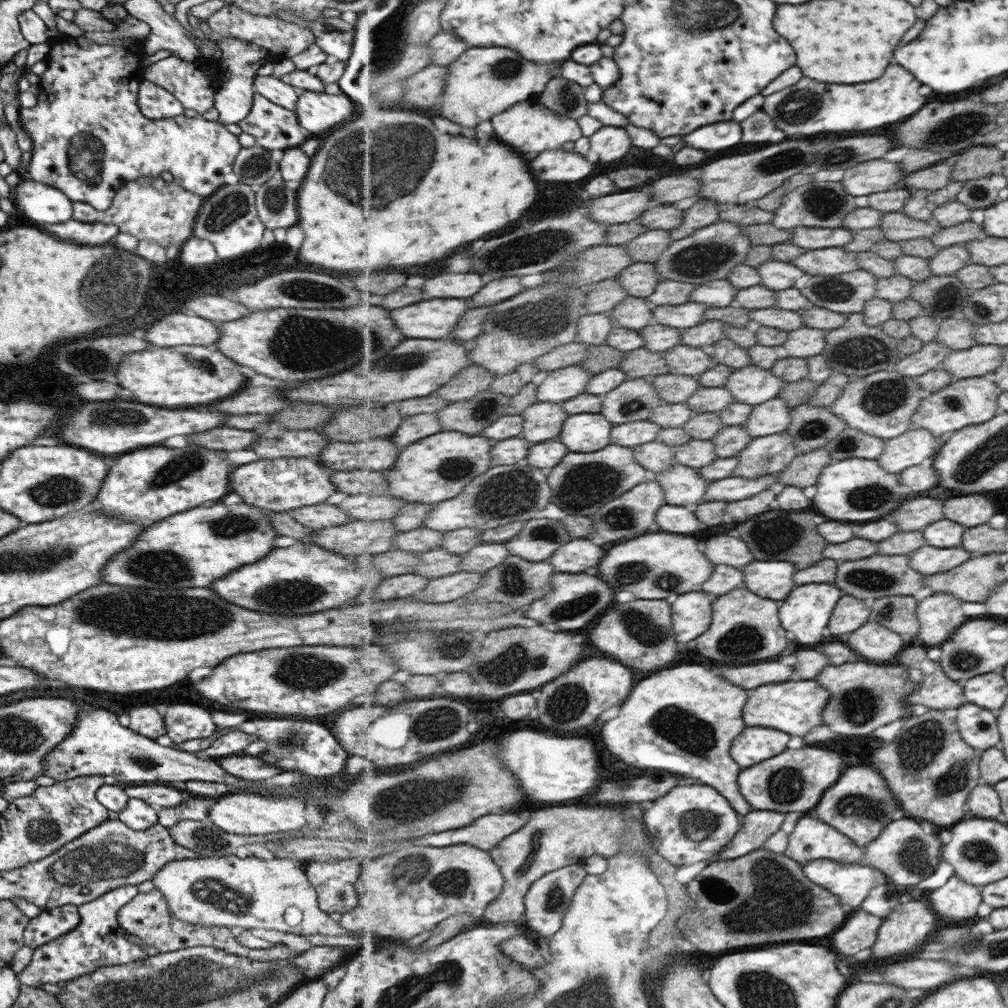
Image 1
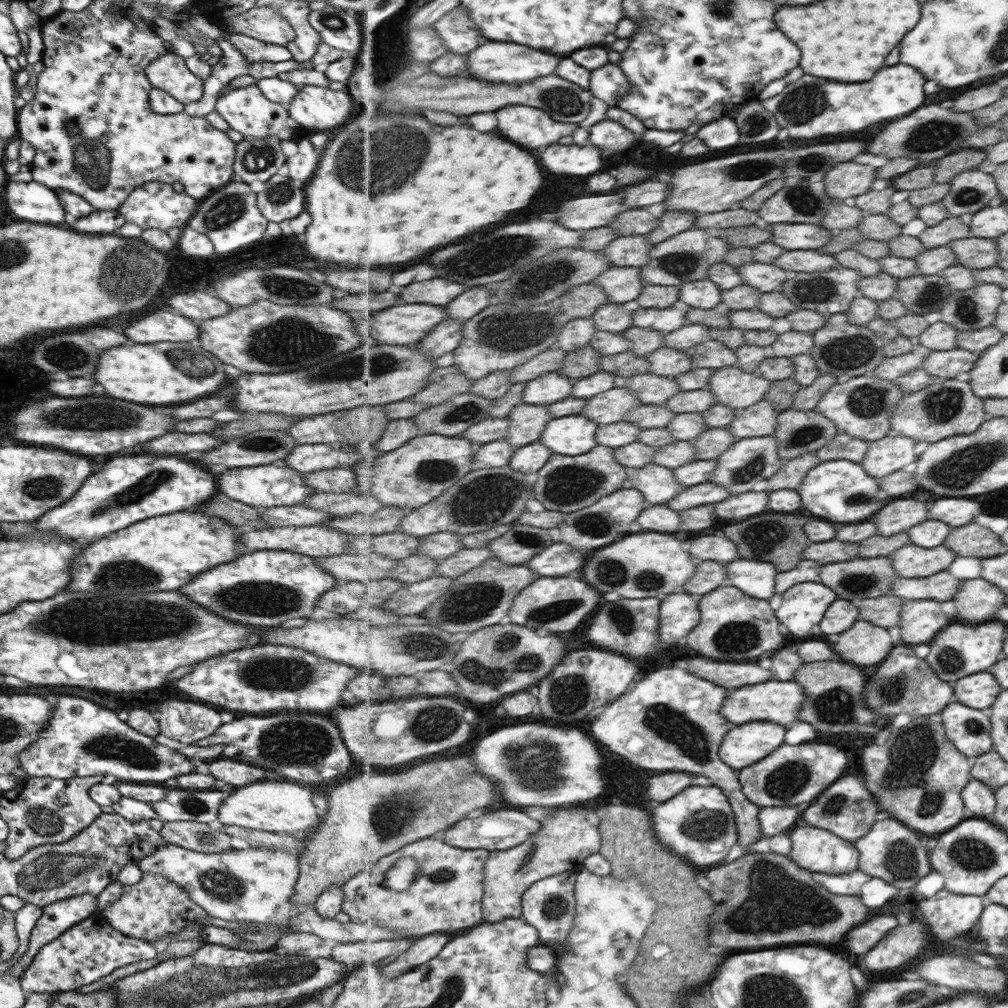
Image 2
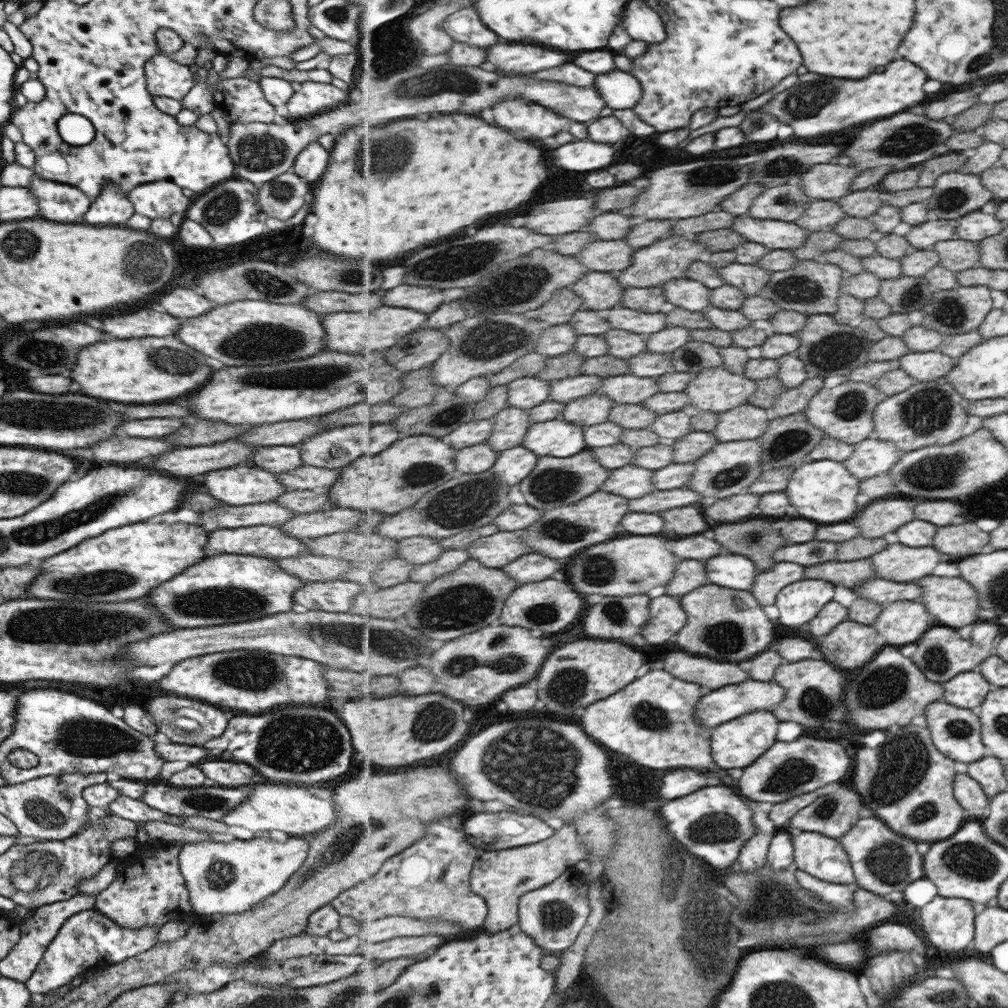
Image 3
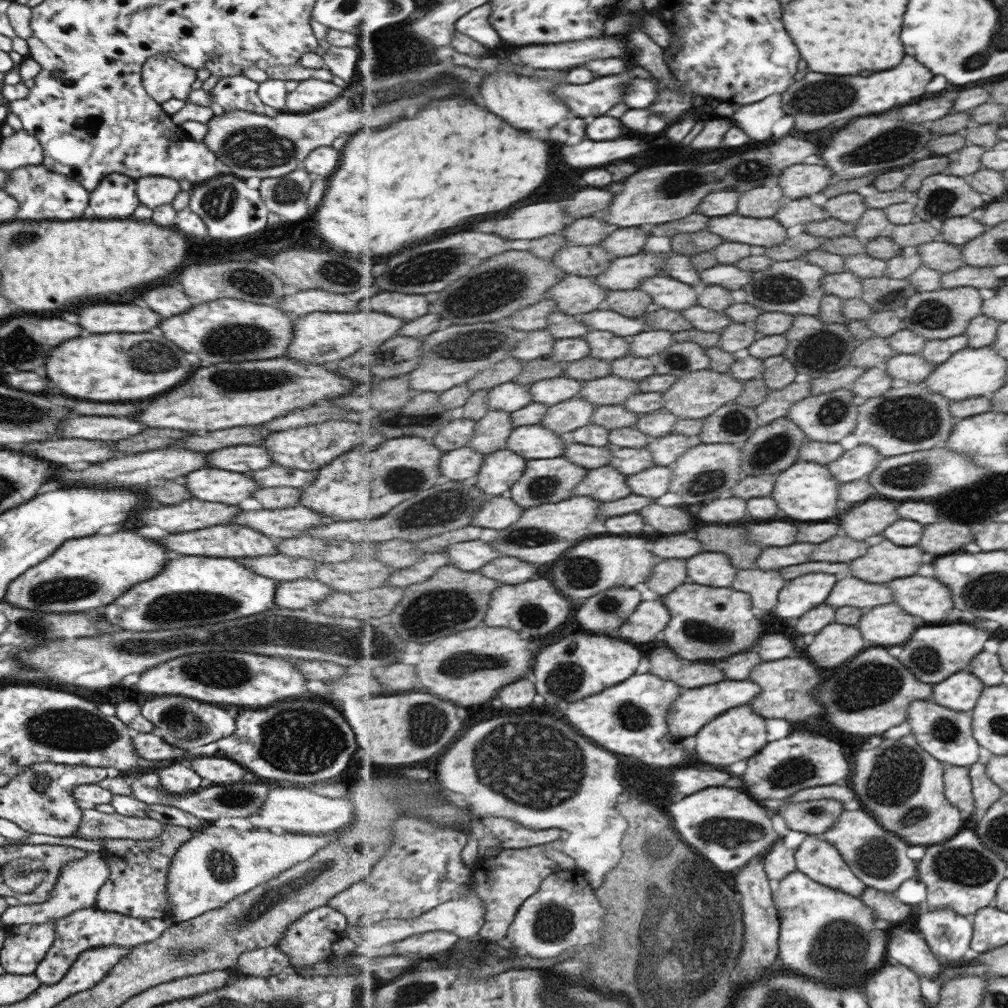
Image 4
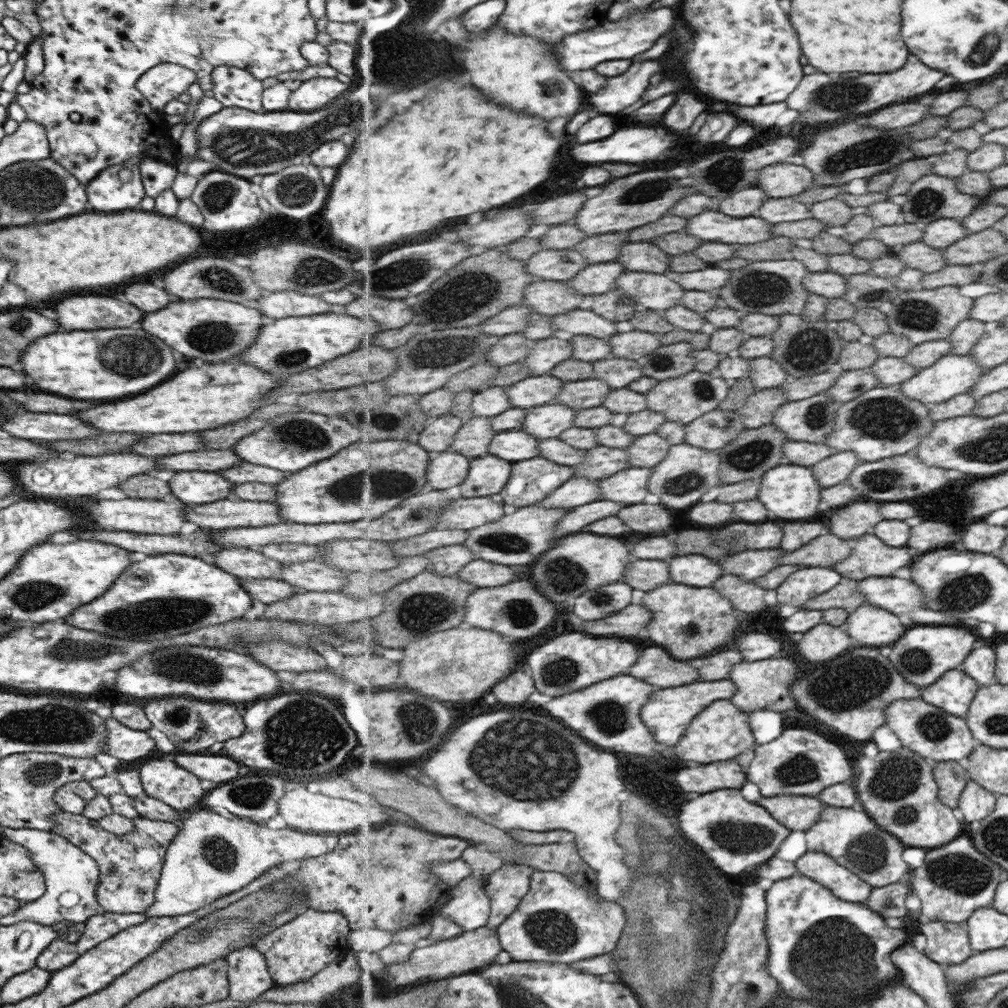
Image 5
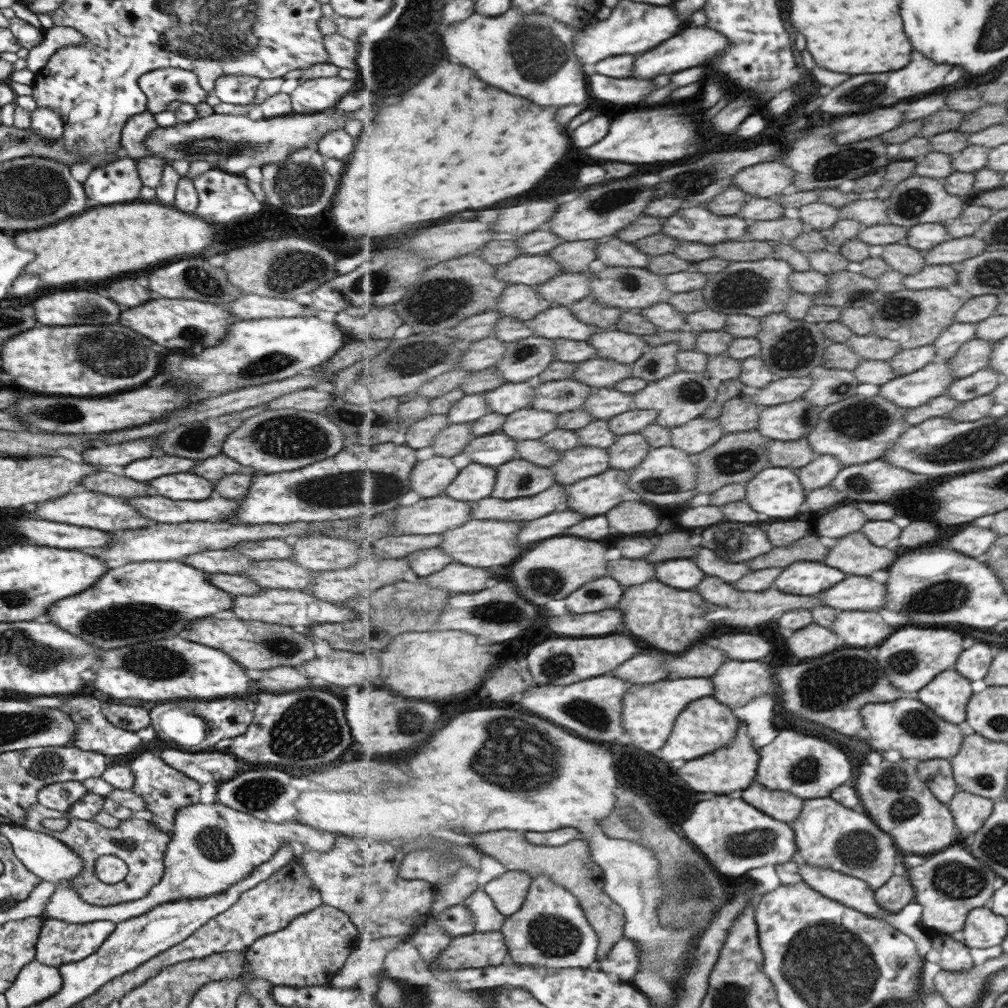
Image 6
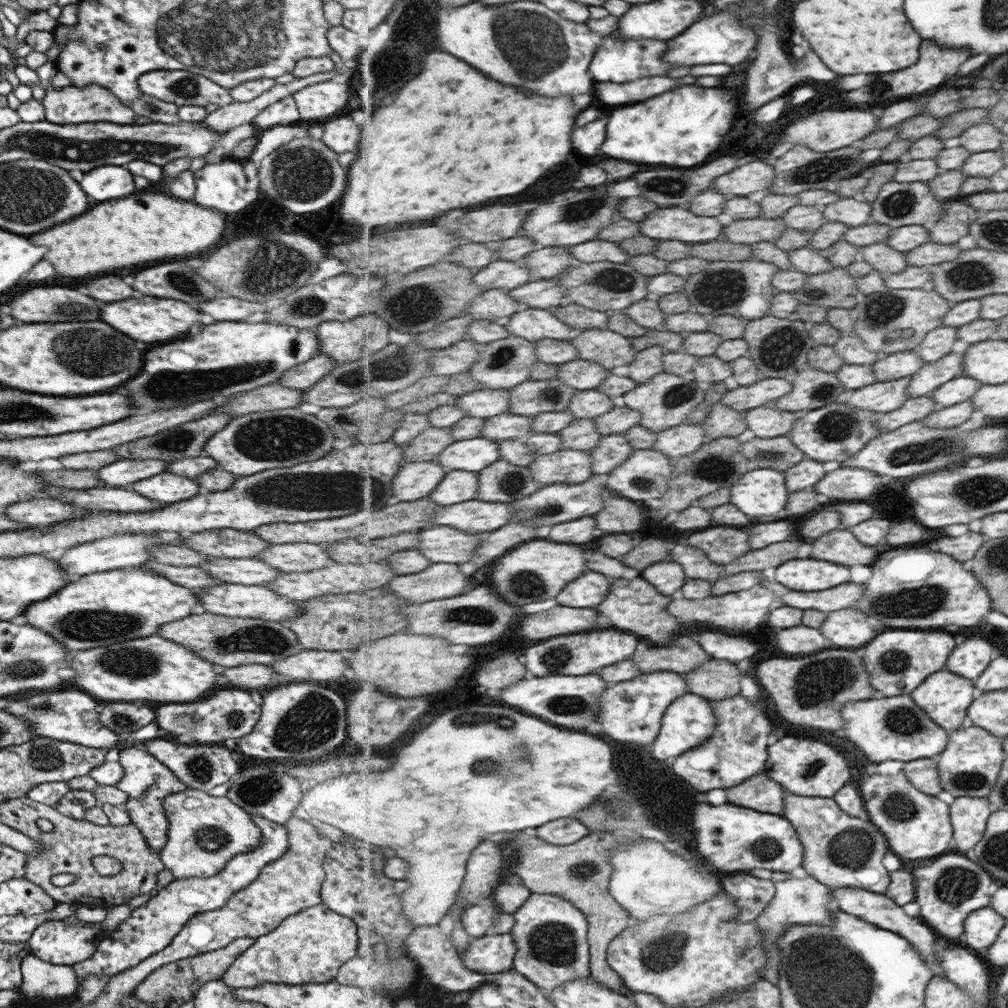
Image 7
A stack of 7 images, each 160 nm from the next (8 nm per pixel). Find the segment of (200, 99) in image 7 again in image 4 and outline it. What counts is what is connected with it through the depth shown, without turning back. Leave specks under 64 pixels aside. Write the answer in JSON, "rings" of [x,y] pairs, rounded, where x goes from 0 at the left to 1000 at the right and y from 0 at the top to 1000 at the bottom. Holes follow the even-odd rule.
{"rings":[[[163,54],[146,58],[139,69],[140,84],[145,94],[158,103],[168,98],[184,100],[193,78],[190,67]]]}

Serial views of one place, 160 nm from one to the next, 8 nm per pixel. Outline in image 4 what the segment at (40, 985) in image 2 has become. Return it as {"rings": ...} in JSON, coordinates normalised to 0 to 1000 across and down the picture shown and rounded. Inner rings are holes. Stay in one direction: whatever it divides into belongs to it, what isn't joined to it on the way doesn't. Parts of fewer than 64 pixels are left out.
{"rings":[[[81,901],[55,914],[54,924],[57,929],[54,929],[54,934],[47,941],[44,949],[37,955],[32,966],[39,971],[40,976],[55,976],[63,970],[63,967],[79,944],[85,943],[87,940],[110,938],[118,938],[130,942],[133,938],[154,933],[166,920],[170,919],[171,915],[172,913],[167,910],[162,912],[137,912],[96,901]]]}

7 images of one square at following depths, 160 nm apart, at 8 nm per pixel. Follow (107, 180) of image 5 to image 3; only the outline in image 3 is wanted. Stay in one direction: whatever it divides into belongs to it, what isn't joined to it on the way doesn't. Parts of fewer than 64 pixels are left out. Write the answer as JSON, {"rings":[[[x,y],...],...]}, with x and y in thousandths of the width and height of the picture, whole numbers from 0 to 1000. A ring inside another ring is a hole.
{"rings":[[[104,182],[98,189],[98,194],[89,200],[90,204],[84,210],[86,212],[84,222],[104,222],[104,224],[118,222],[118,224],[122,224],[133,211],[130,199],[114,182]]]}

